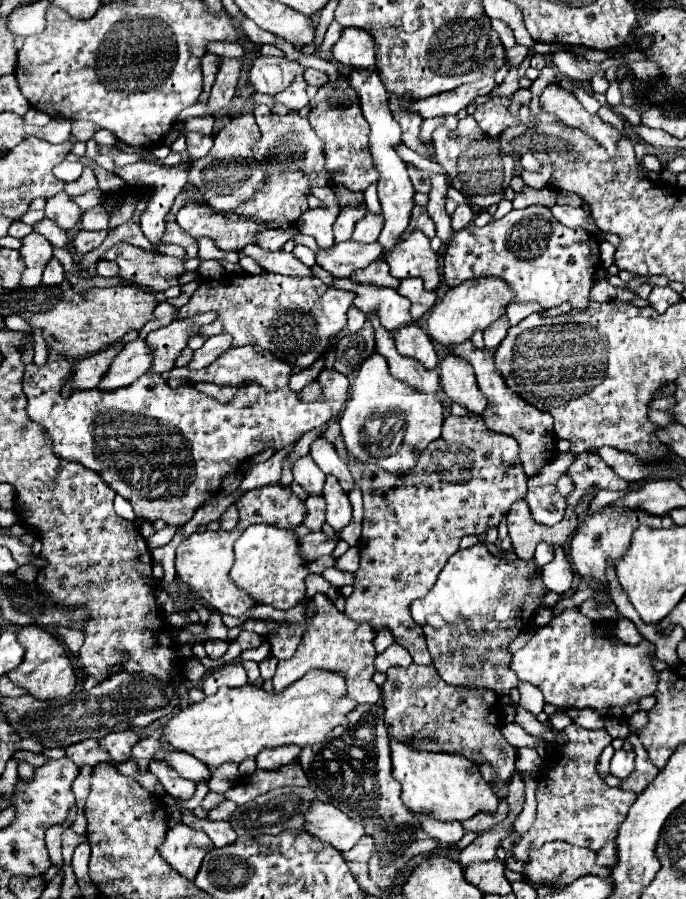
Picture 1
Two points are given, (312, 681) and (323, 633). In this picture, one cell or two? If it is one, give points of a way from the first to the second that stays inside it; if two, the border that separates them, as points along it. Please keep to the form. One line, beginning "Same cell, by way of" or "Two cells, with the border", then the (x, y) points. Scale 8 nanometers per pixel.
Two cells, with the border (273, 691), (280, 692), (287, 689), (299, 678), (305, 676), (309, 670), (332, 670), (343, 673), (348, 695), (358, 703)

